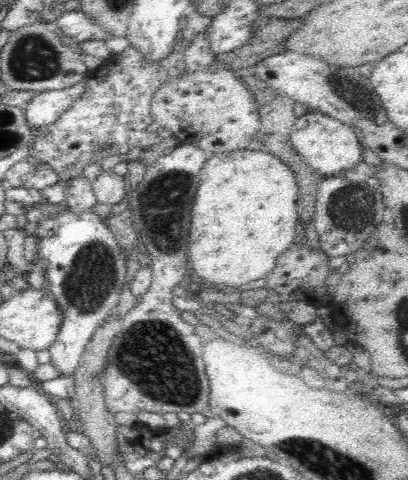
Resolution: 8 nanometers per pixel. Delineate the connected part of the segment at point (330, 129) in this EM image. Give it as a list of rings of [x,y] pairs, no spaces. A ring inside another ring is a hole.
[[[309,110],[302,116],[295,117],[288,139],[304,162],[321,177],[345,175],[349,169],[363,160],[364,147],[353,128],[320,111]]]

